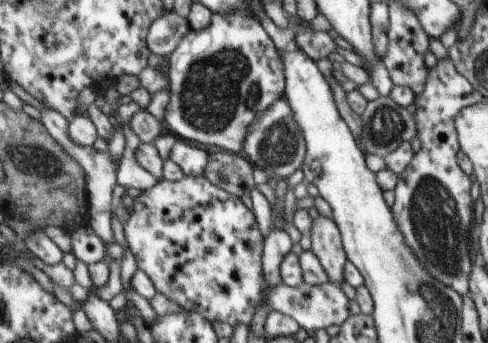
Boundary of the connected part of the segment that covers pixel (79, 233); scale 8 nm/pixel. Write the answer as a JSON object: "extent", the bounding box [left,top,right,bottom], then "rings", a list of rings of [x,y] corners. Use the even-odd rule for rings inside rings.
{"extent":[70,223,107,265],"rings":[[[88,223],[72,229],[70,237],[71,250],[76,260],[82,259],[87,265],[107,260],[103,240]]]}

